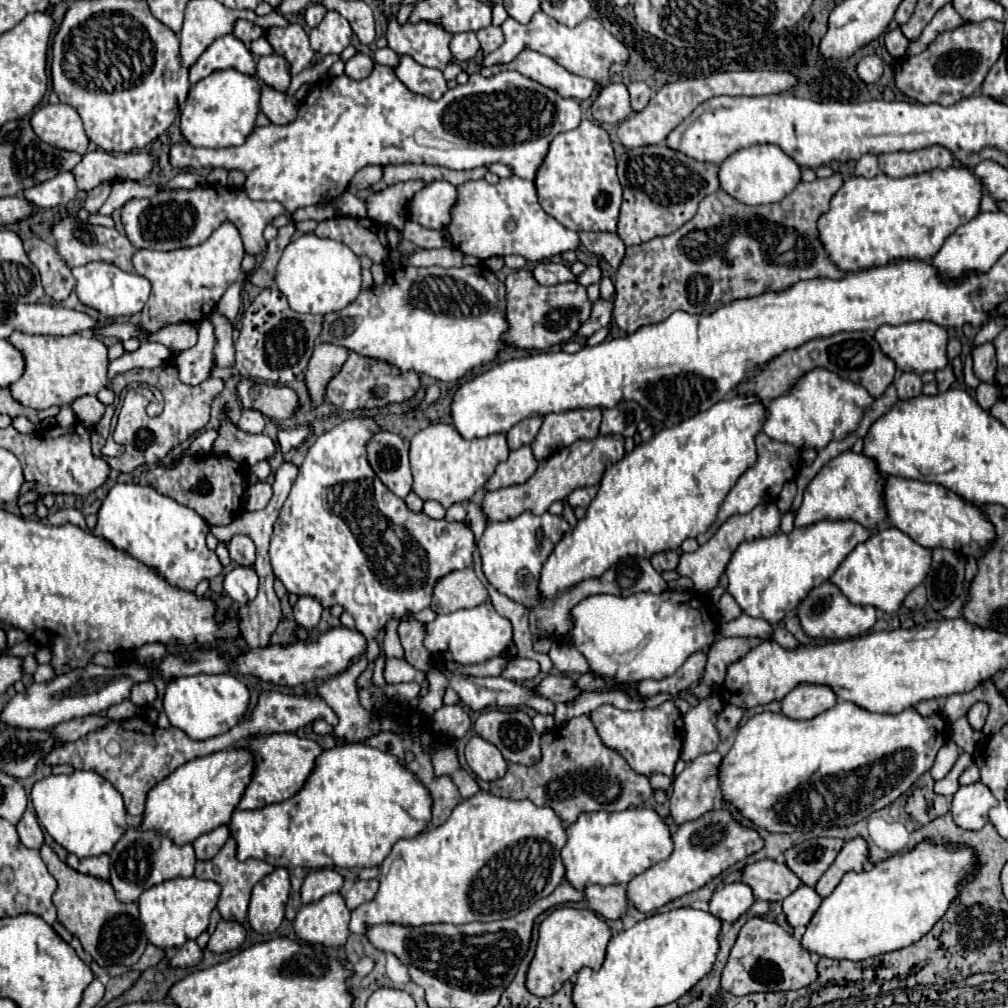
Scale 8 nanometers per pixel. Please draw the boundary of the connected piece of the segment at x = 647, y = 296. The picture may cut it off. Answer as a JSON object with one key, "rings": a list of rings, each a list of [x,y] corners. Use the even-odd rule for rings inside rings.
{"rings":[[[841,171],[833,173],[827,179],[815,179],[811,183],[799,181],[791,195],[787,195],[779,203],[757,207],[743,205],[721,189],[707,195],[707,199],[699,203],[695,217],[687,221],[681,229],[671,235],[655,237],[643,245],[627,249],[625,259],[617,269],[615,281],[617,299],[613,317],[617,327],[625,333],[631,333],[643,325],[661,323],[663,319],[667,319],[667,315],[675,311],[707,315],[723,307],[723,303],[731,303],[735,299],[751,299],[755,295],[763,295],[763,291],[787,291],[787,287],[793,287],[803,279],[839,279],[839,275],[847,275],[847,271],[831,263],[831,257],[819,241],[817,231],[819,215],[829,211],[829,201],[833,199],[835,191],[843,187],[843,183],[845,179]]]}

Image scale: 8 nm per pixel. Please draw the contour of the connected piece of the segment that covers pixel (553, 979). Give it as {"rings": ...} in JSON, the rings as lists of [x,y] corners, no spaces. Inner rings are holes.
{"rings":[[[575,907],[553,909],[539,927],[535,959],[531,961],[531,967],[527,971],[529,991],[539,997],[547,997],[559,991],[561,985],[567,979],[571,979],[579,969],[583,967],[599,969],[605,961],[609,939],[611,939],[609,925],[591,909],[575,909]]]}

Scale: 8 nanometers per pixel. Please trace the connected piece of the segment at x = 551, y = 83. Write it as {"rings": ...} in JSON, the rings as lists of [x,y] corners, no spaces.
{"rings":[[[523,51],[515,61],[507,63],[507,65],[485,67],[485,69],[481,69],[481,73],[485,77],[491,77],[505,69],[519,71],[521,75],[525,75],[525,77],[557,91],[561,97],[569,97],[569,99],[579,99],[579,101],[589,99],[595,89],[595,83],[591,79],[569,73],[559,63],[555,63],[551,57],[541,55],[537,51]]]}

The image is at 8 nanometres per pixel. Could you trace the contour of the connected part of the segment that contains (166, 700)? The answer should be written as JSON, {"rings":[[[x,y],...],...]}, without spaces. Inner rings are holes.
{"rings":[[[203,673],[203,675],[173,679],[167,683],[167,691],[163,697],[163,709],[169,717],[169,723],[173,727],[183,729],[191,739],[197,741],[205,741],[227,733],[243,717],[247,705],[249,705],[247,687],[239,677],[231,673],[221,673],[221,675]]]}

